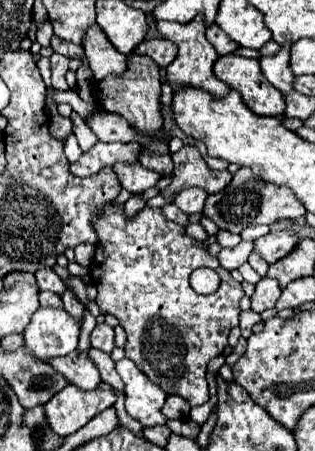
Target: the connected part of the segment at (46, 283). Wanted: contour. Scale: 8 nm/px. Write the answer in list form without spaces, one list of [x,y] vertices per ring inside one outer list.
[[[37,270],[35,278],[37,278],[39,290],[51,290],[51,292],[55,292],[59,296],[67,290],[67,286],[63,284],[63,280],[53,270]]]

